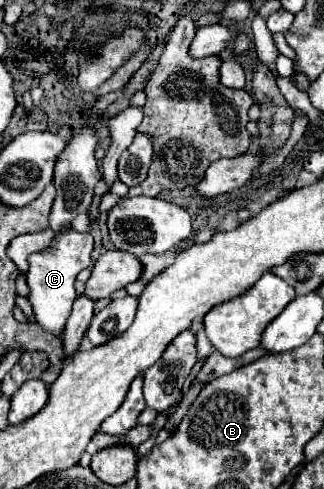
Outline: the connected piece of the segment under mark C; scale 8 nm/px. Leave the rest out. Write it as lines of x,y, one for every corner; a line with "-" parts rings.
67,231
61,235
55,235
51,245
45,251
33,253
29,257
29,273
27,273
27,283
31,289
29,301
35,311
37,323
49,331
49,333
63,333
65,321
71,315
71,305
77,299
75,293
75,277
81,269
91,267
91,251
93,251
93,237
89,233
77,233
77,231

